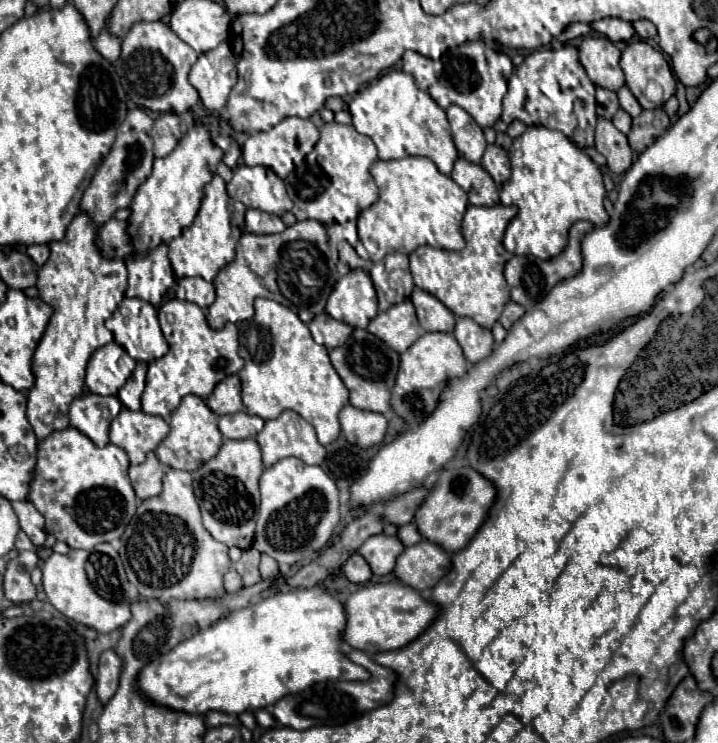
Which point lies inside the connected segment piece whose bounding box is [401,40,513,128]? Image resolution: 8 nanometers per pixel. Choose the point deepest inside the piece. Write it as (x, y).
(476, 77)

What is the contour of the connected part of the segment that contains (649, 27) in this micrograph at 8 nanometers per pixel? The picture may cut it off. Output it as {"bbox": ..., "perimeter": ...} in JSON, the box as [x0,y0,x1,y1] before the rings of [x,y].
{"bbox":[633,20,657,40],"perimeter":[[[635,20],[635,22],[633,22],[633,28],[635,28],[635,32],[637,32],[643,40],[647,40],[647,38],[655,40],[655,38],[657,38],[657,28],[655,28],[649,20]]]}

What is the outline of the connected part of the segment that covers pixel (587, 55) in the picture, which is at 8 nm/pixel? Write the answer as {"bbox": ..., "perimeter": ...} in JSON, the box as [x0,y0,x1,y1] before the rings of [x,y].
{"bbox":[579,36,625,90],"perimeter":[[[587,36],[579,46],[579,58],[595,86],[619,90],[625,84],[625,76],[619,66],[621,52],[605,36]]]}

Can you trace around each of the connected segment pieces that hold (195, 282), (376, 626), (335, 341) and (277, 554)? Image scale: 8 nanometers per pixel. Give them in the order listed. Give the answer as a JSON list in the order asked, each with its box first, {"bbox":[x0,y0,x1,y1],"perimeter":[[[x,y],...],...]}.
[{"bbox":[177,278,215,310],"perimeter":[[[181,278],[177,282],[177,298],[193,302],[205,310],[215,300],[215,288],[203,278]]]},{"bbox":[343,582,437,654],"perimeter":[[[397,582],[367,584],[351,594],[345,602],[347,610],[347,630],[343,634],[345,642],[367,654],[399,650],[423,634],[433,618],[437,618],[437,606],[425,600],[415,588]]]},{"bbox":[309,312,353,350],"perimeter":[[[325,312],[311,320],[309,330],[313,334],[313,340],[317,344],[323,344],[329,350],[343,346],[353,332],[351,326],[345,326],[345,322],[337,322],[335,318],[329,318],[329,314],[325,314]]]},{"bbox":[253,458,339,566],"perimeter":[[[283,458],[281,462],[265,468],[259,480],[259,488],[261,488],[261,506],[257,518],[257,532],[253,540],[253,546],[259,552],[269,554],[281,566],[293,566],[301,560],[309,560],[323,546],[327,546],[327,542],[333,536],[333,528],[339,522],[339,492],[335,482],[323,472],[321,466],[309,466],[299,458]]]}]

